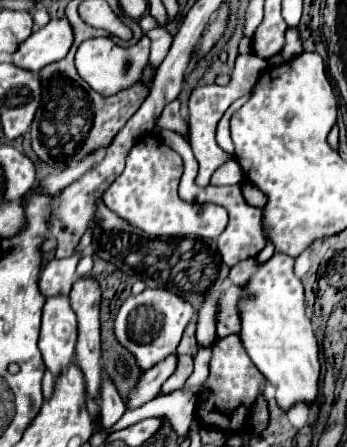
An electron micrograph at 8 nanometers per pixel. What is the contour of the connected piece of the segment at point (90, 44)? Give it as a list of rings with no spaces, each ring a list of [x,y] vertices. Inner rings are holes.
[[[146,35],[140,39],[138,45],[130,47],[130,49],[122,49],[122,47],[114,45],[112,39],[86,39],[76,51],[76,69],[78,69],[80,77],[94,91],[118,93],[118,91],[130,87],[130,83],[134,83],[134,79],[140,81],[142,69],[148,63],[148,53],[150,53],[150,39]]]

